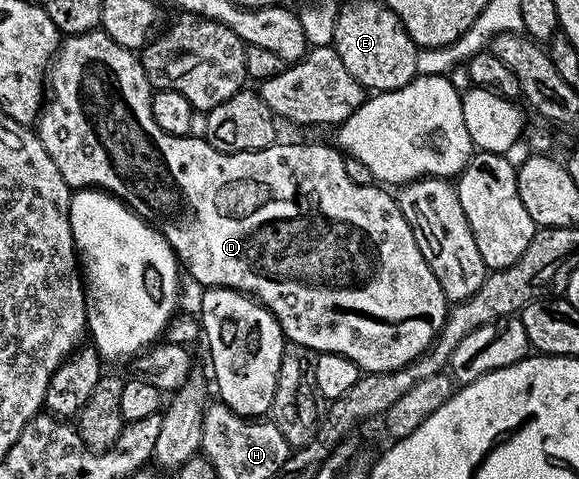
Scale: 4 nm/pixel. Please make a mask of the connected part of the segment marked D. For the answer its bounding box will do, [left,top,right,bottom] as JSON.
[36,28,451,374]

